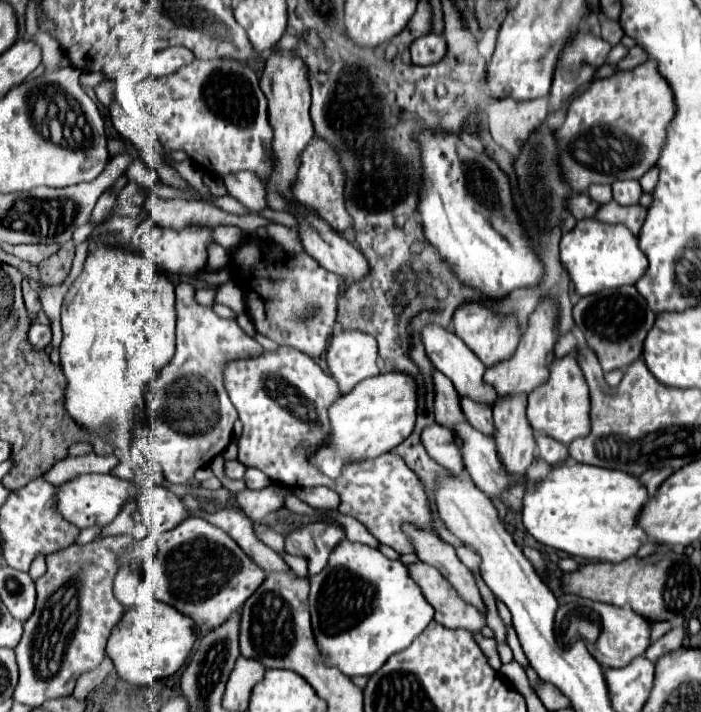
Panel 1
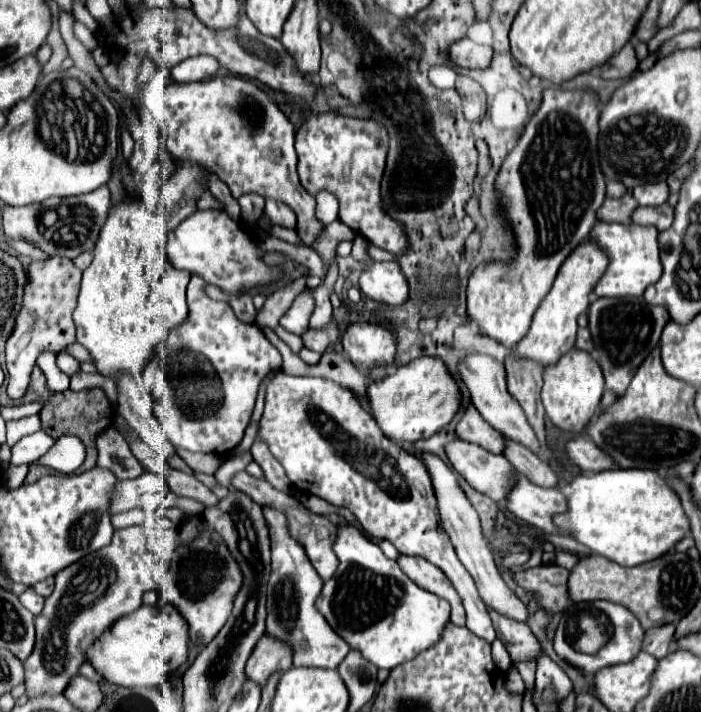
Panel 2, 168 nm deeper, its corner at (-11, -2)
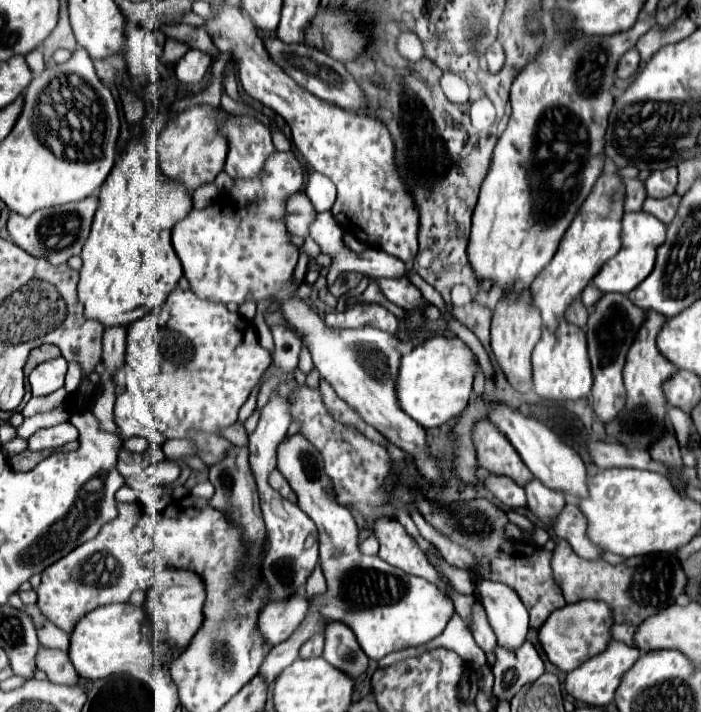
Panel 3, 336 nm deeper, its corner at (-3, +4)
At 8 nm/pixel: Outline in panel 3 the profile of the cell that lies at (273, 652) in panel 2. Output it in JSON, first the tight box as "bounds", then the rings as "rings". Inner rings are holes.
{"bounds":[260,593,308,645],"rings":[[[294,593],[286,599],[276,599],[266,605],[260,615],[260,633],[270,645],[288,639],[308,613],[308,599]]]}

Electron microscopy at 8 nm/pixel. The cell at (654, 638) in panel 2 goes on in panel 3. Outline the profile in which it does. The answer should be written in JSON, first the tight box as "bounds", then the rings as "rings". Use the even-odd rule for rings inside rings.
{"bounds":[612,625,636,645],"rings":[[[612,625],[612,637],[622,641],[622,643],[628,643],[628,645],[634,645],[632,637],[634,637],[634,629],[636,627],[630,627],[630,625]]]}

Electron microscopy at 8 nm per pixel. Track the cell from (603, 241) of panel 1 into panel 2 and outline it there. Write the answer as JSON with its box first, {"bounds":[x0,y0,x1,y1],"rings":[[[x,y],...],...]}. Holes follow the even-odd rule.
{"bounds":[588,221,662,297],"rings":[[[596,221],[588,239],[596,241],[596,245],[608,255],[608,267],[604,275],[598,279],[594,293],[598,297],[612,295],[612,297],[628,297],[628,295],[642,295],[644,289],[660,279],[662,263],[658,257],[658,231],[654,227],[640,227],[640,225],[620,225],[620,223],[604,223]]]}

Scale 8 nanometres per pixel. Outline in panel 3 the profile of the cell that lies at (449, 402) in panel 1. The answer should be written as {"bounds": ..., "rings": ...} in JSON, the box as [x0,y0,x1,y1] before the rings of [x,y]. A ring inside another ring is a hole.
{"bounds":[474,421,534,487],"rings":[[[492,421],[476,423],[474,445],[480,469],[498,477],[508,477],[520,487],[526,487],[534,479],[512,443],[506,441],[506,435],[500,433],[500,429]]]}

